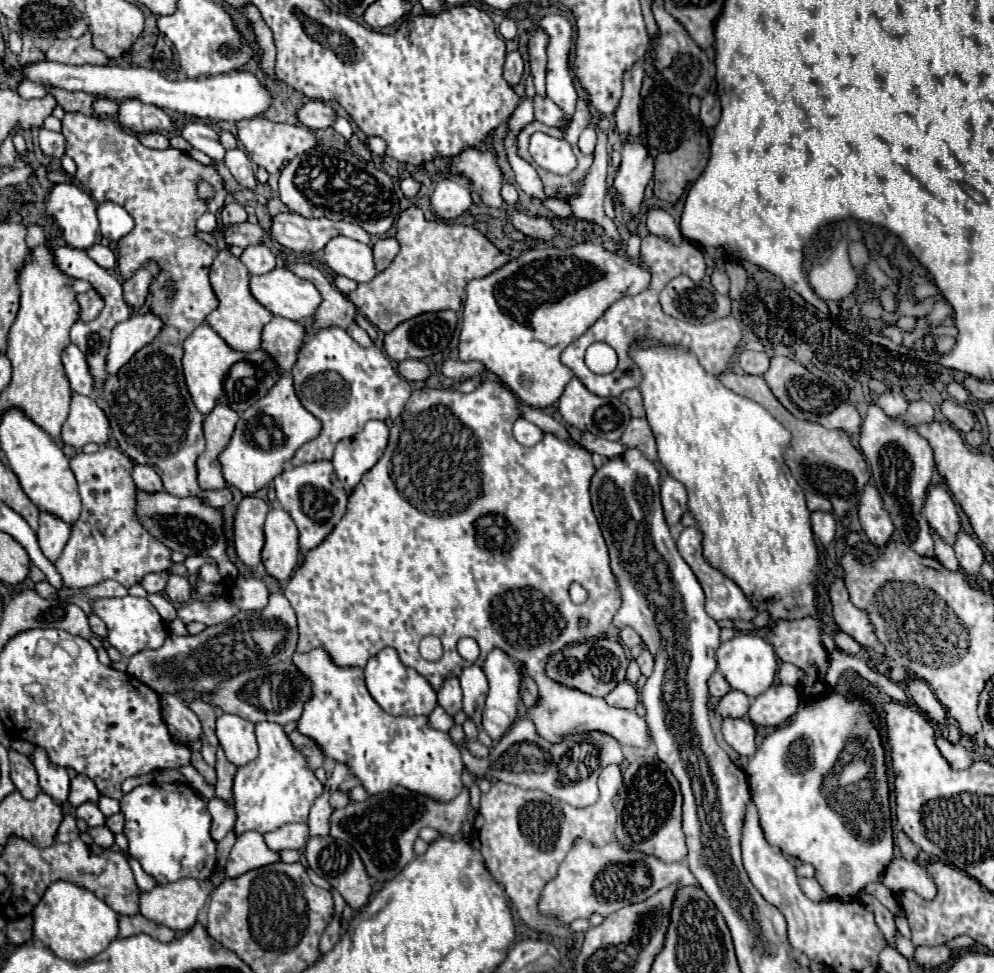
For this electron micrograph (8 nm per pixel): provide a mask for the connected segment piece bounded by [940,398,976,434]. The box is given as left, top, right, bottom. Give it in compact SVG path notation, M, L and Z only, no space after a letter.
M944 400L942 402L942 406L940 406L940 410L942 410L942 414L950 420L950 424L954 424L960 432L970 432L974 426L976 426L976 420L974 420L974 414L968 410L968 408L964 408L964 406L960 406L958 402L954 402L954 400Z

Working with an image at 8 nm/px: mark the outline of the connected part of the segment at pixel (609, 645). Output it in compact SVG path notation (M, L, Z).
M598 638L598 640L590 640L586 644L566 646L560 652L552 654L546 664L546 672L552 680L556 680L560 684L578 688L590 696L606 696L608 692L612 692L618 686L618 682L624 680L626 666L628 666L628 658L626 658L622 646L612 638Z

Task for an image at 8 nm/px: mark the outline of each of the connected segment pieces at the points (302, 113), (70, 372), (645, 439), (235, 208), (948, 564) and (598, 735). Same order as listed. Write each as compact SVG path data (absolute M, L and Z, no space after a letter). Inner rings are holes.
M310 100L306 102L298 112L296 118L302 126L316 130L316 128L328 128L334 124L334 110L328 108L324 102L320 100Z
M70 344L70 346L64 348L64 352L62 352L62 364L64 364L64 372L66 372L66 378L70 382L72 392L90 396L92 390L94 390L94 384L92 384L92 376L88 372L86 358L78 350L78 346Z
M632 418L626 426L626 432L622 434L622 444L628 448L638 448L644 452L648 460L656 460L656 442L654 434L648 426L646 418Z
M230 202L220 210L222 222L224 224L234 224L234 222L246 222L246 210L238 202Z
M930 530L930 532L932 532L932 536L934 536L936 560L938 560L938 562L942 562L942 564L944 564L944 568L948 568L948 570L952 570L952 572L958 572L958 570L960 570L960 566L958 566L958 560L956 560L956 556L954 556L952 546L950 546L950 544L946 544L946 542L942 542L942 540L934 534L934 530Z
M590 732L586 736L588 742L592 742L598 748L598 760L600 766L608 766L608 764L622 764L624 754L622 754L622 746L608 734L602 732Z

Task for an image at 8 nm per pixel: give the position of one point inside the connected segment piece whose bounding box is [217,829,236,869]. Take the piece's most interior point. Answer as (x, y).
(225, 845)

